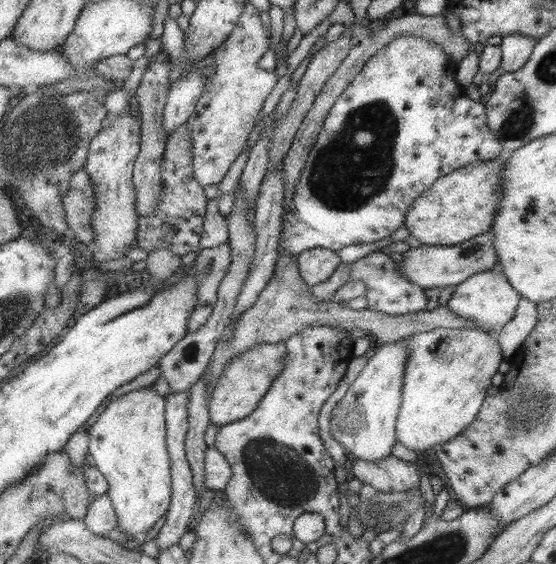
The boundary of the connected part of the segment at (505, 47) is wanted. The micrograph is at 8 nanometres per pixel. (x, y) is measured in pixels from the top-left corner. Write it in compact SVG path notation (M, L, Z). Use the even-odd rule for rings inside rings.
M511 33L506 37L502 37L499 44L501 59L498 68L488 73L487 81L490 88L492 88L493 83L501 74L514 72L516 69L522 68L536 42L536 39L522 35L522 33Z

